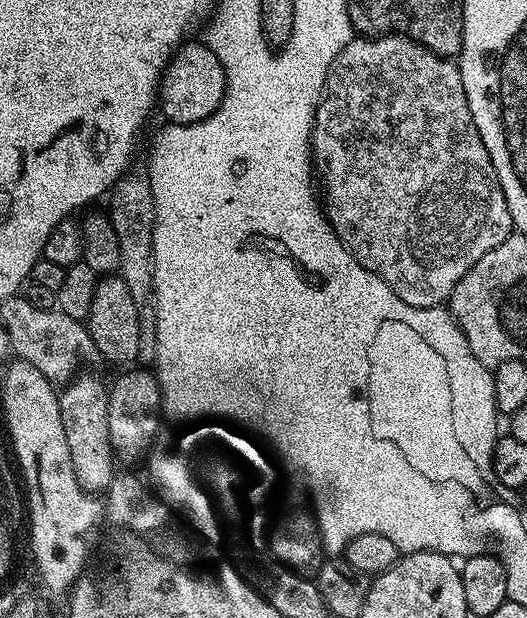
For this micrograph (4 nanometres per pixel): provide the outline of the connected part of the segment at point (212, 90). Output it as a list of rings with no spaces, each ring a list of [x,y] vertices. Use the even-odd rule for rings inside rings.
[[[186,43],[170,58],[162,82],[158,84],[157,108],[162,109],[167,122],[175,125],[187,125],[208,119],[220,107],[226,90],[224,67],[220,67],[220,59],[212,55],[212,51],[204,43],[190,45]]]

